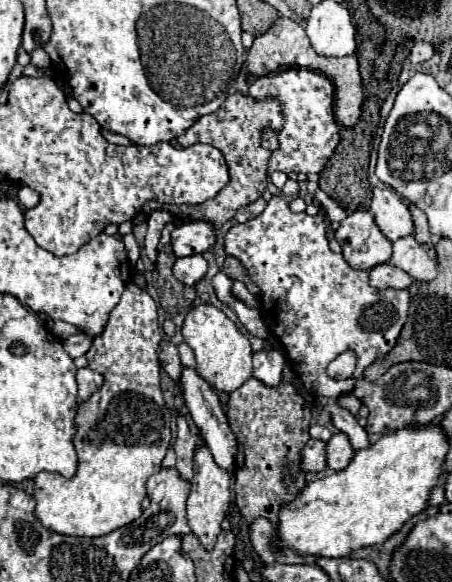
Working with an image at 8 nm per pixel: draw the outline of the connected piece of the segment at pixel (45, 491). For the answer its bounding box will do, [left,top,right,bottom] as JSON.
[34,284,170,536]

